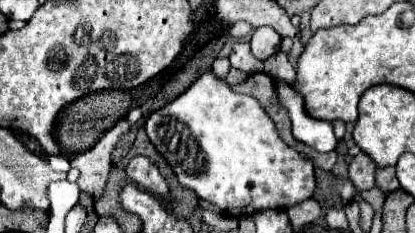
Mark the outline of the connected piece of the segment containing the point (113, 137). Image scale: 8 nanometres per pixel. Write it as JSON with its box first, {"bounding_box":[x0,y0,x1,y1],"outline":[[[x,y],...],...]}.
{"bounding_box":[71,120,131,200],"outline":[[[125,120],[117,122],[93,148],[71,160],[71,166],[79,170],[77,184],[81,192],[89,194],[93,200],[97,200],[103,194],[107,184],[107,174],[111,170],[111,152],[119,142],[119,136],[125,134],[129,128],[131,126]]]}

